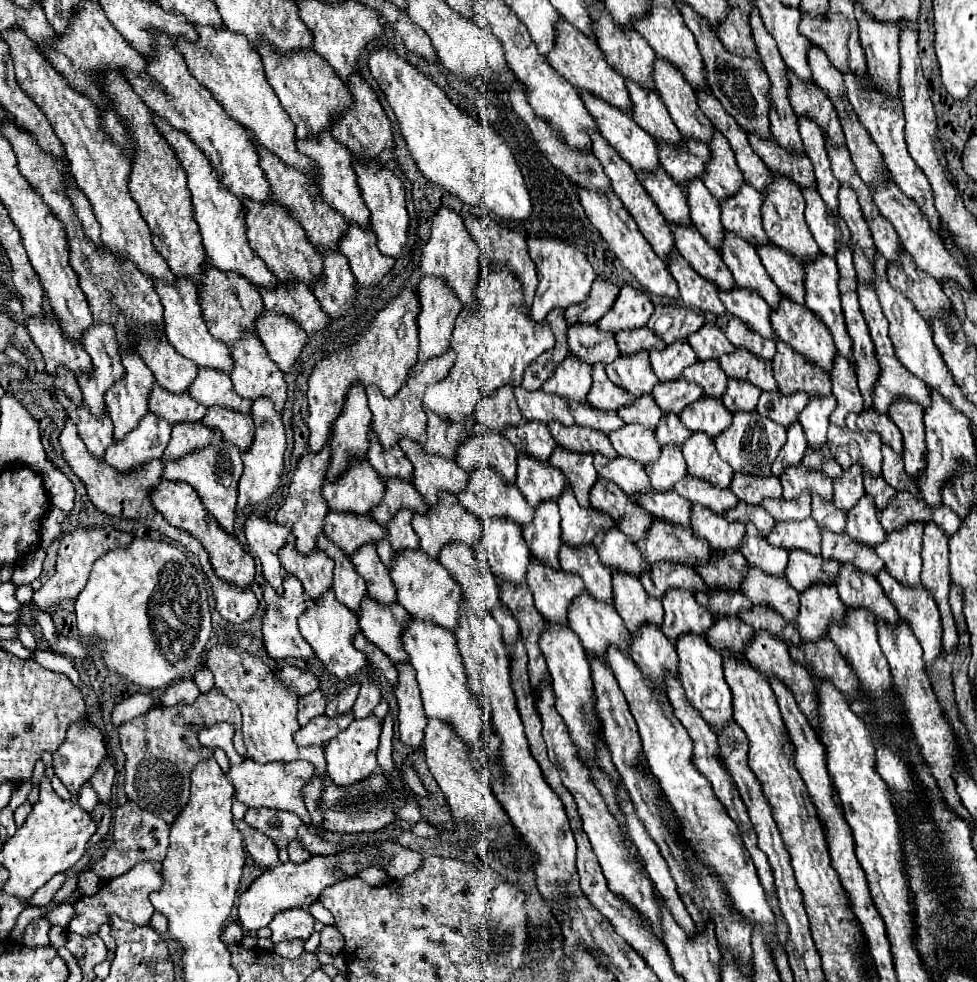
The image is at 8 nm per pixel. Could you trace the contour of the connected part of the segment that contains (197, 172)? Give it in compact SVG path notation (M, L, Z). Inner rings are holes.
M153 114L153 122L159 128L159 134L175 150L179 164L187 172L187 188L191 192L195 220L199 224L199 230L201 230L201 236L203 236L203 246L205 246L205 254L209 256L211 264L215 268L223 270L223 272L229 272L229 270L239 272L241 276L245 276L255 286L273 288L275 282L277 282L275 274L269 272L265 262L251 250L249 240L245 236L245 222L243 222L243 204L241 204L241 200L237 200L237 196L233 196L233 192L229 192L221 184L217 170L211 166L207 156L203 156L203 152L197 148L197 144L185 132L175 130L173 126L167 124L167 120L163 120L157 114Z

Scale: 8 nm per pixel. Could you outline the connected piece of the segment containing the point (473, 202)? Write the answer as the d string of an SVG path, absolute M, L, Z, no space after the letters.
M387 48L373 50L369 54L369 70L371 70L371 76L377 80L379 88L383 90L393 114L397 116L397 122L409 146L409 152L415 158L425 178L429 178L433 184L439 184L447 192L455 194L461 202L469 206L489 208L501 218L527 218L531 214L531 198L525 188L523 176L517 168L517 162L509 146L499 138L499 134L491 126L479 124L467 114L463 114L431 78L427 78L407 60L403 60L395 50L387 50Z

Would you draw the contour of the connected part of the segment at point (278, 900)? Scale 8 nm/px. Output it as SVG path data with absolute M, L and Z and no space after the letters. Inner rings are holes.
M365 852L361 856L353 856L353 854L337 854L337 856L313 856L309 858L309 862L303 864L279 864L271 870L265 870L251 886L247 892L241 894L239 898L239 922L245 930L259 930L263 926L267 926L275 914L289 910L289 908L307 908L309 904L313 904L321 892L327 886L333 886L341 880L353 878L357 876L359 870L373 866L373 860L377 858L385 858L383 854L371 854Z

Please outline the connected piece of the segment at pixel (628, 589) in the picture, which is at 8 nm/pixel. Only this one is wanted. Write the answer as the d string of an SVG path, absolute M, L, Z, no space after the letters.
M613 572L613 596L615 608L631 634L637 632L637 628L645 622L661 626L663 622L661 600L649 596L637 576L621 576L621 572Z

